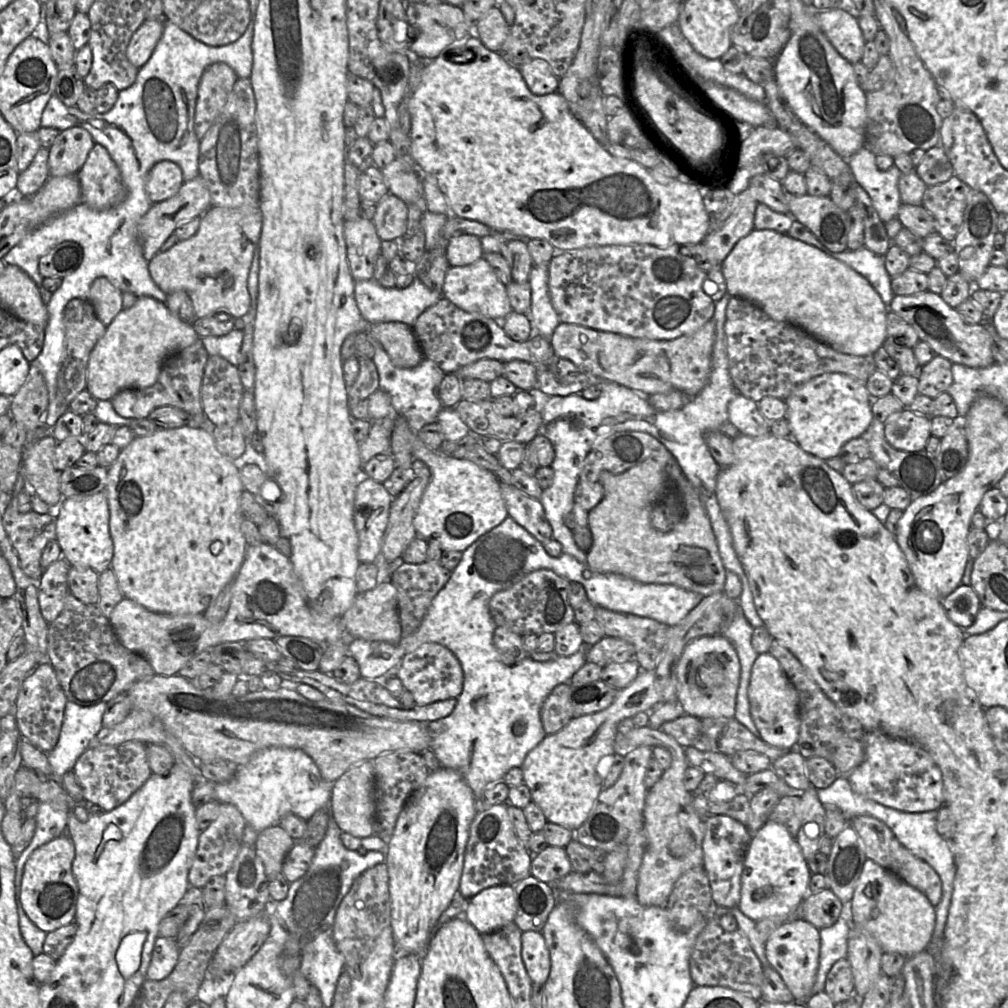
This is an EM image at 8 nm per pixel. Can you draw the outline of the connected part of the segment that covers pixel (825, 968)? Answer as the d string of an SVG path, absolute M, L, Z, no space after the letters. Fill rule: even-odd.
M841 914L833 926L819 930L821 947L813 994L825 990L826 977L832 966L841 959L847 959L850 928L851 921L847 914Z

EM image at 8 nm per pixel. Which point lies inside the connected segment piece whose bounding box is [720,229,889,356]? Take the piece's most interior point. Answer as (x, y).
(791, 281)

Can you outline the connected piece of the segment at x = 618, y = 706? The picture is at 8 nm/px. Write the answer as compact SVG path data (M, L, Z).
M640 670L627 687L618 689L615 700L606 709L573 717L561 730L546 735L526 755L520 767L523 783L529 788L532 801L540 807L547 822L574 832L584 823L603 789L597 765L603 757L615 754L619 722L649 710L658 701L661 701L661 694L654 671Z

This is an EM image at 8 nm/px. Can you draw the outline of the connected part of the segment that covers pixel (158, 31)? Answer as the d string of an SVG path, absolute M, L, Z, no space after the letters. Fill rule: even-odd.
M146 19L135 31L126 49L128 60L137 68L151 57L163 34L164 19Z

